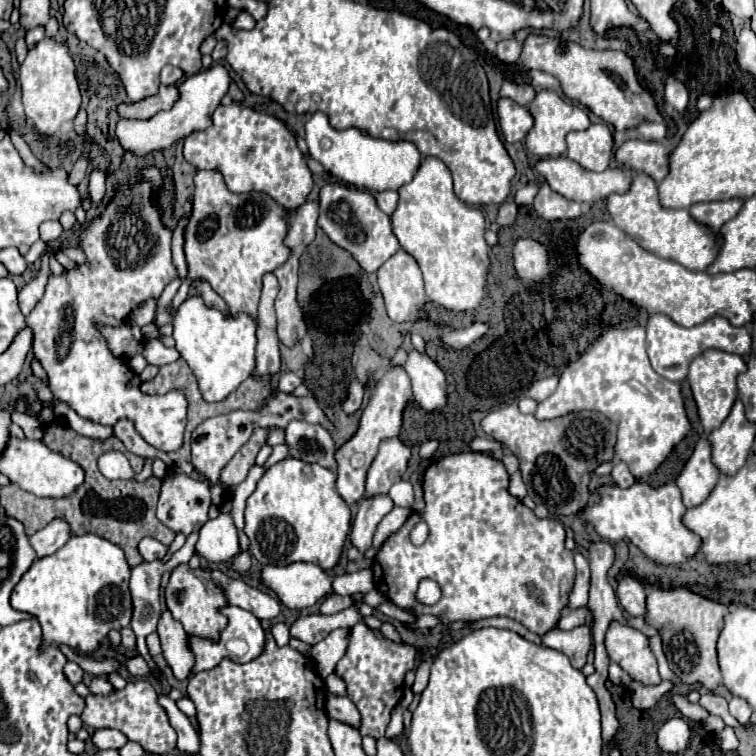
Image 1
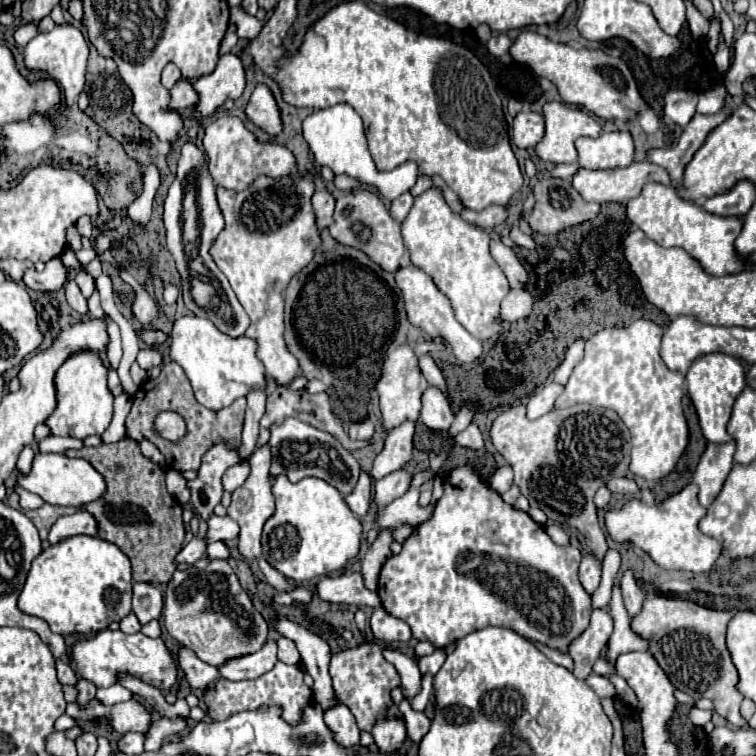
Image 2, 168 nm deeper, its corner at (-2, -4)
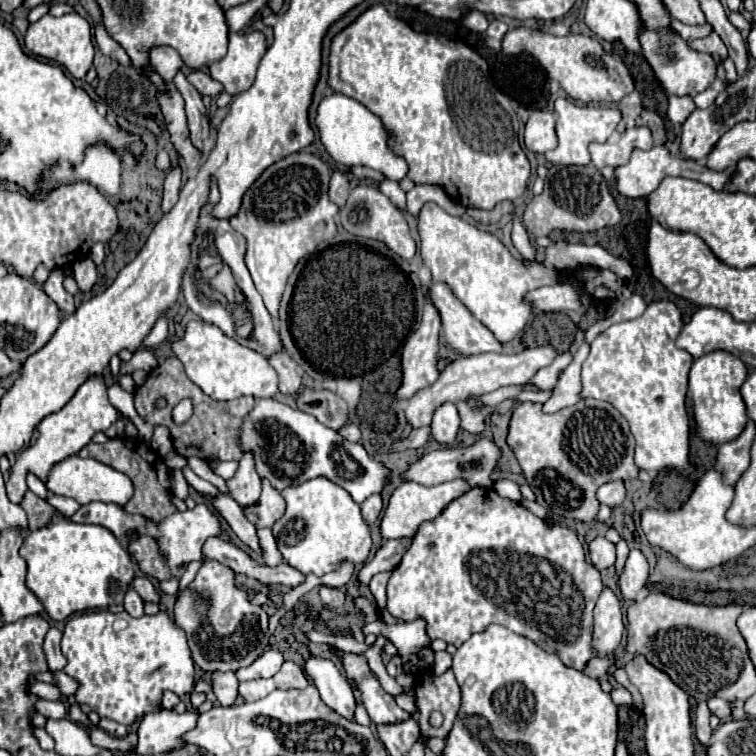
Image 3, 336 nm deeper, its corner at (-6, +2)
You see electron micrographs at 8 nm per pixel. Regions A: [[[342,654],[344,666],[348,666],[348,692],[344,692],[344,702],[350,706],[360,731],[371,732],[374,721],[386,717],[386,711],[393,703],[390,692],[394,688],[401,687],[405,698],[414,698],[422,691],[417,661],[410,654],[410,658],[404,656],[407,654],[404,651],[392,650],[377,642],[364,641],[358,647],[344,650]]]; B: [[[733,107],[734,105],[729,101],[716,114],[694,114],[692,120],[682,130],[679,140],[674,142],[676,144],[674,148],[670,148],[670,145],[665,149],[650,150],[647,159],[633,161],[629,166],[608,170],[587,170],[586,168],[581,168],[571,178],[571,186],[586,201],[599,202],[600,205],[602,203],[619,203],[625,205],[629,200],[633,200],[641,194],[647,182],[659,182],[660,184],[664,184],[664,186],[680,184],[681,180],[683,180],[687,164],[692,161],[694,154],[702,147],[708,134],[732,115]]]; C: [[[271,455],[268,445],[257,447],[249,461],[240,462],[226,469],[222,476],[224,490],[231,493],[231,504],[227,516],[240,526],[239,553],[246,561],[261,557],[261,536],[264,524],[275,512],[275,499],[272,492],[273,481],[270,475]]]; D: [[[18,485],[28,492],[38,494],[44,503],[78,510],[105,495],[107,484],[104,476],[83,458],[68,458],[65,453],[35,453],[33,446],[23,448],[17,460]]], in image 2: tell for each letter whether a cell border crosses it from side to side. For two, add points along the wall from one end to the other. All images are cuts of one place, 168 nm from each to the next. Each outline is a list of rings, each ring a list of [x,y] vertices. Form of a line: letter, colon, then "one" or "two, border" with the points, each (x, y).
A: two, border (382, 646), (383, 656), (399, 675), (400, 686)
B: two, border (646, 159), (661, 165), (667, 171), (669, 178), (674, 184)
C: two, border (249, 461), (249, 473), (245, 480), (230, 492)
D: two, border (35, 453), (29, 471), (26, 474), (19, 475)

